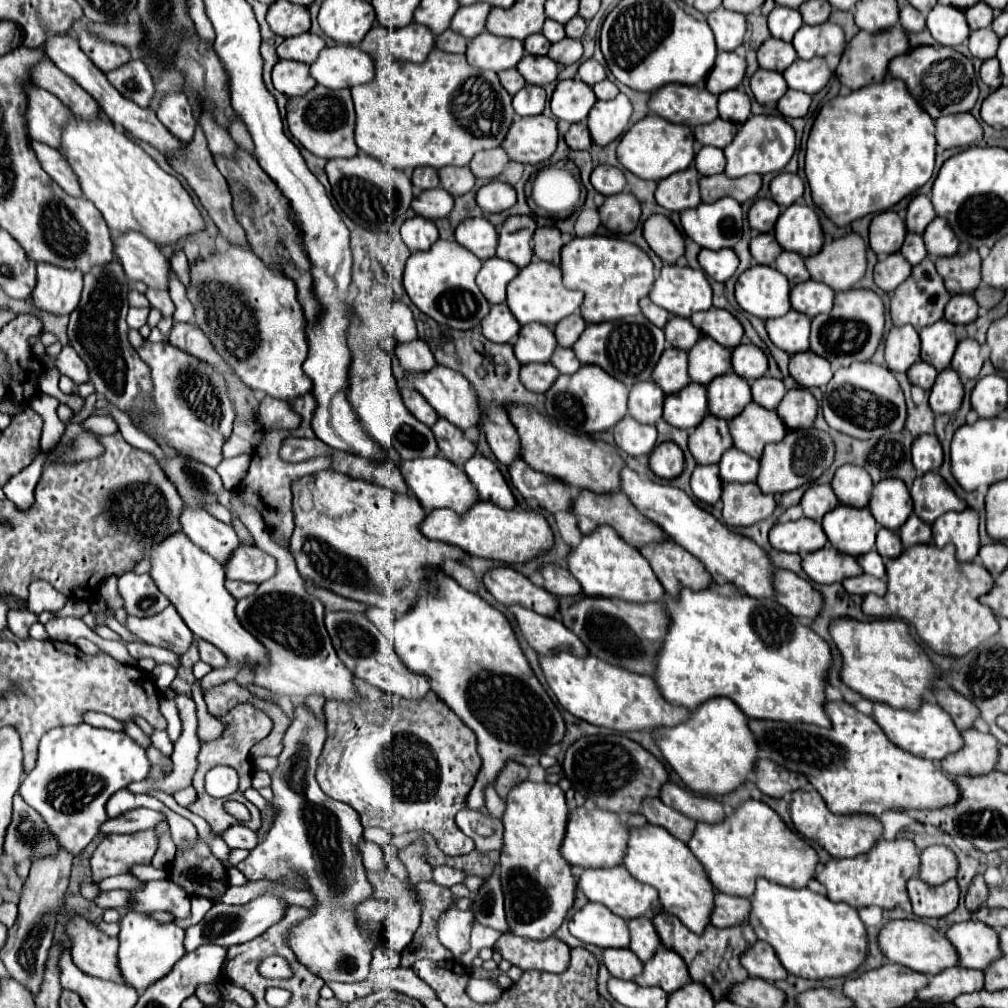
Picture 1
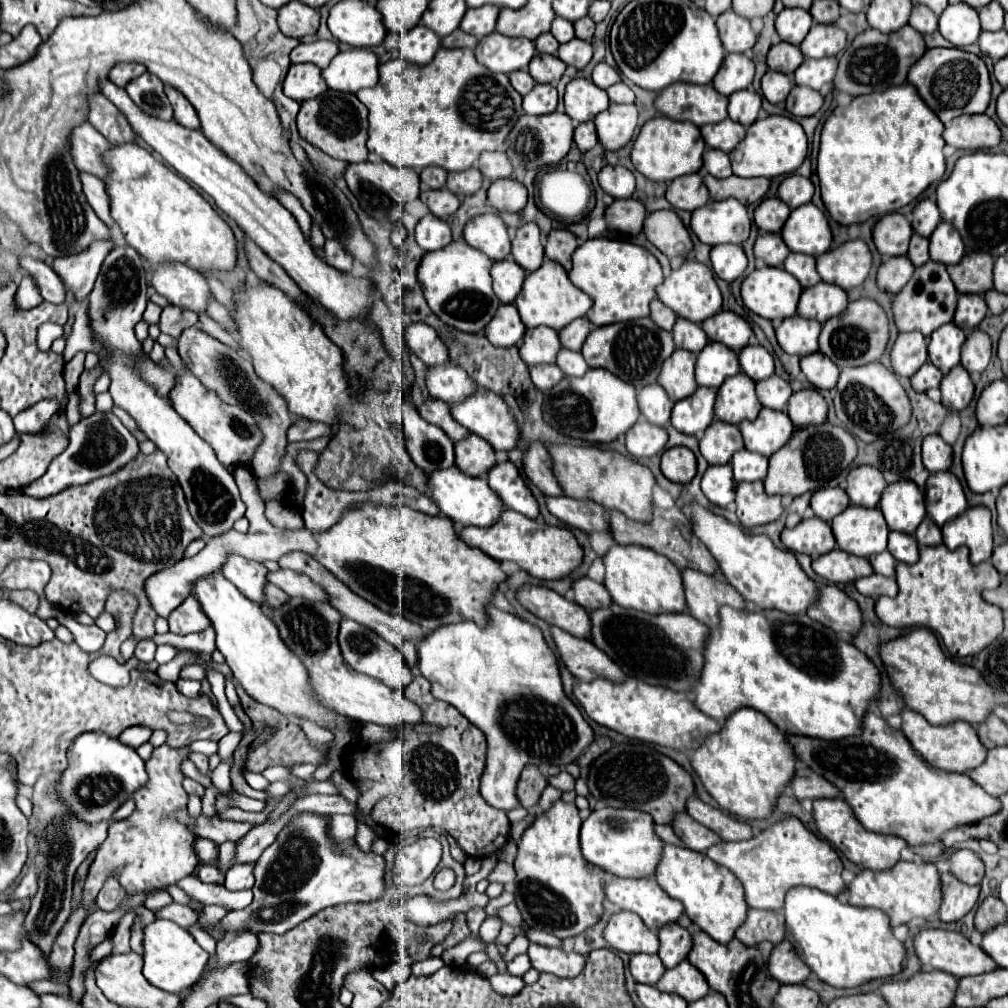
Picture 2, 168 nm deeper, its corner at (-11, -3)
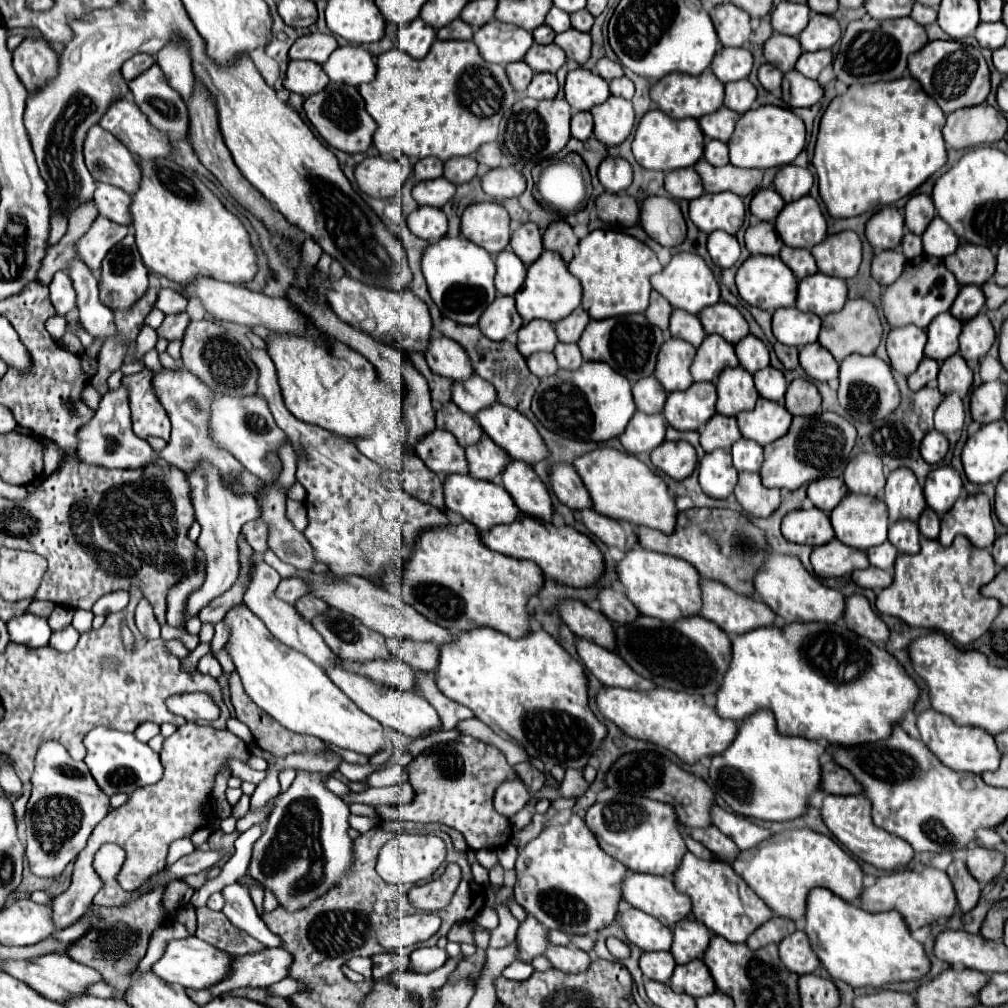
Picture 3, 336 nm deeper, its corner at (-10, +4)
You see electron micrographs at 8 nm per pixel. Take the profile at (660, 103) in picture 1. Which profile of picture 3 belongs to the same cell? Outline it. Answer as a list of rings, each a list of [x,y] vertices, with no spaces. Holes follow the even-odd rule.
[[[709,69],[697,77],[691,77],[687,73],[671,73],[663,79],[659,79],[651,87],[651,99],[659,105],[659,109],[663,113],[667,113],[673,119],[685,119],[685,117],[699,119],[699,117],[715,113],[719,107],[723,107],[723,89],[725,89],[725,85],[719,83],[717,77]]]

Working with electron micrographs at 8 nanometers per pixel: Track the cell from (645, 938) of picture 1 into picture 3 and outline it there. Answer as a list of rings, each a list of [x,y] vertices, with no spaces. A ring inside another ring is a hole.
[[[683,919],[673,927],[671,955],[679,965],[699,959],[709,945],[709,937],[711,931],[703,923],[693,919]]]

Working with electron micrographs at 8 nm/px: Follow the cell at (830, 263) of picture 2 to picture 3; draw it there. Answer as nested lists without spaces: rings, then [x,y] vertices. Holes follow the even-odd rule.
[[[855,231],[829,235],[821,245],[811,249],[821,273],[841,279],[857,275],[861,265],[861,239]]]

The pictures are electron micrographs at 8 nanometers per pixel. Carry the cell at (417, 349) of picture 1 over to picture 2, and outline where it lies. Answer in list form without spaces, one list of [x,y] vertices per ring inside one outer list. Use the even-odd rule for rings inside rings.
[[[452,362],[430,368],[426,384],[434,398],[440,398],[448,404],[456,404],[458,400],[472,396],[472,392],[478,388],[478,384],[460,366],[454,366]]]

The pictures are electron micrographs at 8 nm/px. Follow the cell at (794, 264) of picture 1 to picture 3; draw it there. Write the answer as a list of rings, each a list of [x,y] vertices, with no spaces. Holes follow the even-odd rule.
[[[783,247],[781,249],[781,259],[783,263],[795,273],[797,279],[803,279],[807,275],[817,273],[815,259],[809,249],[793,249],[793,247]]]

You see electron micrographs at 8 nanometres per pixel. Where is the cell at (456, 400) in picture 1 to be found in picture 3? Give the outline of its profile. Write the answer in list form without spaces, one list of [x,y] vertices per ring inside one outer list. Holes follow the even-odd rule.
[[[495,401],[489,407],[481,409],[475,415],[475,421],[485,435],[489,435],[501,449],[511,455],[511,459],[535,463],[549,455],[535,425],[517,409]]]

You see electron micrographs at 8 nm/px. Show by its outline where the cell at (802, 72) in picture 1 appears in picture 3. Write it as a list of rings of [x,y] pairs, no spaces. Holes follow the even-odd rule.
[[[805,51],[805,53],[799,57],[795,69],[797,69],[799,73],[803,73],[805,77],[809,77],[809,79],[817,79],[819,73],[821,73],[821,69],[827,67],[827,65],[831,65],[831,61],[833,61],[831,51],[815,51],[815,53],[807,53],[807,51]]]

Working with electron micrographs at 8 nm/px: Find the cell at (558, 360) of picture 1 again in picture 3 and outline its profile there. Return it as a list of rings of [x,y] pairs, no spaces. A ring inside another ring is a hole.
[[[557,343],[555,347],[555,359],[559,369],[579,369],[579,365],[583,363],[581,351],[577,345],[567,345],[567,343]]]

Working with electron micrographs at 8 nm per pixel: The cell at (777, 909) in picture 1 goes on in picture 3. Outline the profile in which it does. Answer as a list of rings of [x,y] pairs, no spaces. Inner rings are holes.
[[[815,887],[807,895],[805,909],[805,933],[809,937],[811,949],[819,957],[821,965],[829,971],[833,979],[841,979],[853,987],[881,987],[893,981],[915,981],[921,979],[929,971],[929,959],[923,951],[923,945],[915,941],[903,921],[895,911],[885,913],[869,913],[859,905],[849,903],[825,887]]]

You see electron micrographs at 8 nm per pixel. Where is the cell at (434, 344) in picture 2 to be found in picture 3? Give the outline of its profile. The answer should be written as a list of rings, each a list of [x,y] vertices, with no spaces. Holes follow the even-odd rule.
[[[431,335],[423,355],[431,371],[441,377],[447,377],[453,381],[465,381],[473,375],[471,363],[467,361],[467,353],[463,353],[463,347],[451,341],[449,337]]]

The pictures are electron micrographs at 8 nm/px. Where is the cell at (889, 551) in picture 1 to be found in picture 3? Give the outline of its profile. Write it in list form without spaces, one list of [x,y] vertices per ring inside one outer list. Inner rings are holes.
[[[895,521],[889,529],[889,541],[899,553],[919,553],[919,529],[913,521]]]

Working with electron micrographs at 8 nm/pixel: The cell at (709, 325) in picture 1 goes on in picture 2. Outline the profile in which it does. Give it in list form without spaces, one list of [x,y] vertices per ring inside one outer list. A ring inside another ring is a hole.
[[[730,310],[716,312],[716,316],[710,316],[702,322],[702,328],[710,340],[726,344],[734,352],[740,352],[744,346],[748,346],[752,336],[752,328],[748,326],[748,322]]]

